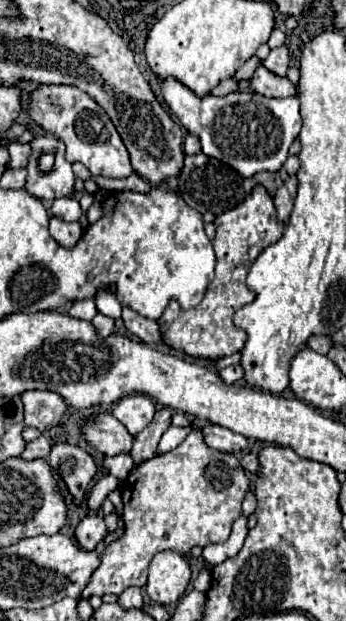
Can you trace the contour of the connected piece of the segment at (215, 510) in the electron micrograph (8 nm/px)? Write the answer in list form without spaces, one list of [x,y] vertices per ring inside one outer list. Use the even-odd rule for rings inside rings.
[[[192,430],[178,448],[142,462],[132,470],[132,474],[128,474],[128,478],[120,488],[122,500],[124,500],[126,534],[120,540],[106,546],[102,554],[102,564],[92,574],[88,586],[82,592],[82,598],[104,596],[104,594],[118,596],[130,586],[142,588],[148,580],[150,560],[154,558],[154,554],[162,550],[178,548],[180,554],[188,554],[194,546],[226,542],[234,520],[242,514],[240,504],[242,504],[242,498],[248,494],[248,490],[250,490],[250,482],[246,478],[246,472],[240,466],[240,460],[234,454],[220,454],[208,448],[200,430]]]

